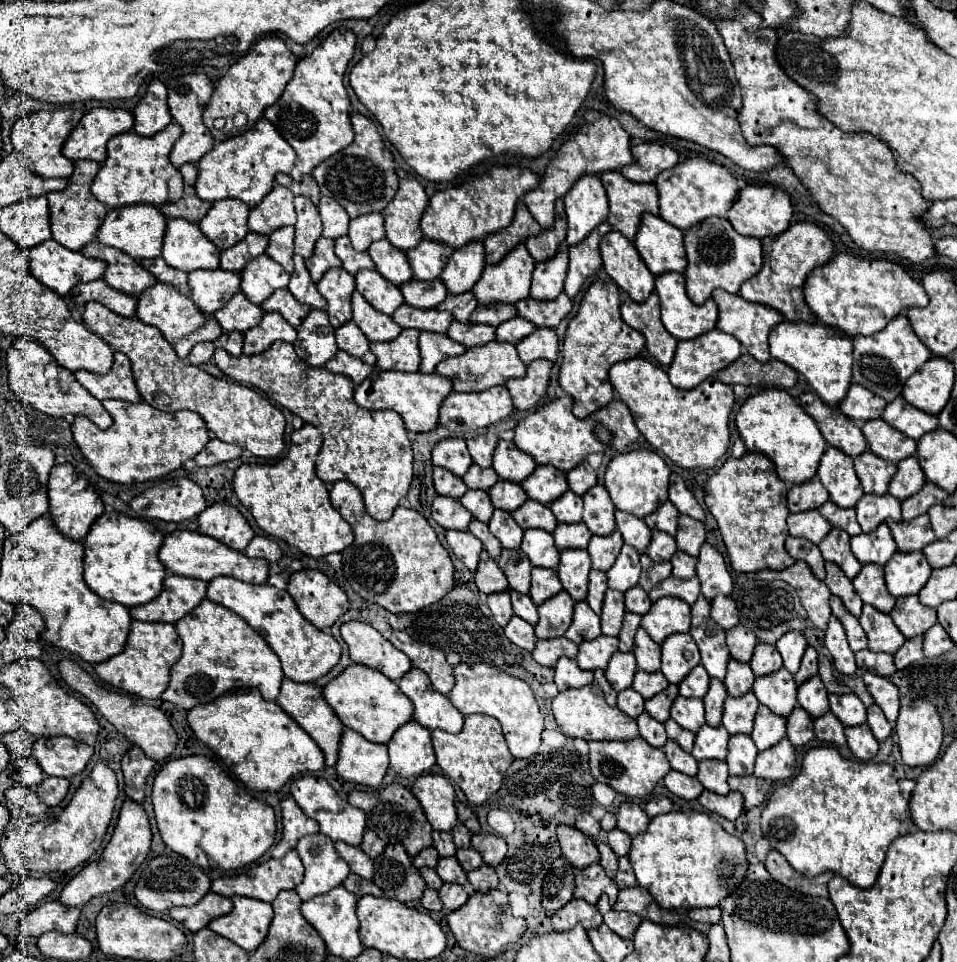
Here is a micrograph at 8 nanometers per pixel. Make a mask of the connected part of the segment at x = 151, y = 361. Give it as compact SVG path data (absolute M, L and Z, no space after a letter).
M87 302L83 312L83 324L101 336L113 350L123 352L131 360L133 378L139 394L151 406L161 412L177 412L177 410L193 410L197 412L207 428L223 442L237 444L247 448L255 456L275 458L283 452L283 432L285 418L279 408L275 408L267 398L263 398L257 390L233 382L219 380L201 370L199 366L181 360L173 346L163 338L159 328L141 322L139 318L123 318L113 314L109 308L97 302Z

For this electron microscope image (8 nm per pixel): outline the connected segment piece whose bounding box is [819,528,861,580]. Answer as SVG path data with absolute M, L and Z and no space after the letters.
M833 528L819 544L819 550L823 554L825 560L835 562L849 580L853 580L855 574L859 574L861 570L861 562L853 556L851 546L849 546L851 536L839 528Z

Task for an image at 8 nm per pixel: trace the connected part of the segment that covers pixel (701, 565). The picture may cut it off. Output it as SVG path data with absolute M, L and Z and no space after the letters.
M707 542L697 558L697 578L701 580L701 592L707 596L707 600L713 600L717 594L731 594L733 590L733 580L727 572L725 558Z

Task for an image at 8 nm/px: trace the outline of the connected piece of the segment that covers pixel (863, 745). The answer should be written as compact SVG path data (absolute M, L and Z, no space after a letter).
M867 722L859 724L859 726L847 726L845 736L847 736L847 744L849 744L851 752L859 760L871 760L879 750L879 742L875 740Z

